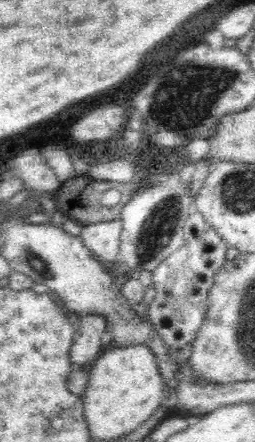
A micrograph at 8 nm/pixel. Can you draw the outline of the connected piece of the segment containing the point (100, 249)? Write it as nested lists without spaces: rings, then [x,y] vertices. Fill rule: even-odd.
[[[122,220],[93,223],[82,226],[80,233],[87,249],[99,260],[108,263],[116,262],[119,257],[120,233]]]

